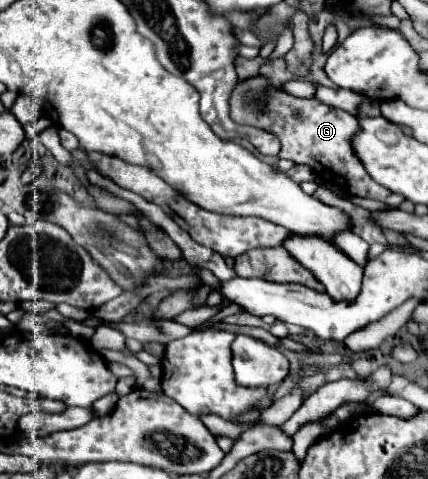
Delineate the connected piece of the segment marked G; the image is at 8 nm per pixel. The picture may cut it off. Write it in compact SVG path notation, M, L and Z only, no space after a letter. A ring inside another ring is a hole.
M263 76L239 82L231 94L229 104L231 104L231 118L235 122L249 124L277 136L281 142L279 156L289 158L297 164L311 166L317 178L323 180L325 184L347 190L359 198L385 202L395 208L405 200L401 198L401 194L395 194L385 186L373 182L365 166L359 162L357 154L353 154L351 140L359 130L359 120L349 112L327 106L319 100L305 100L277 88L273 90L271 82Z

